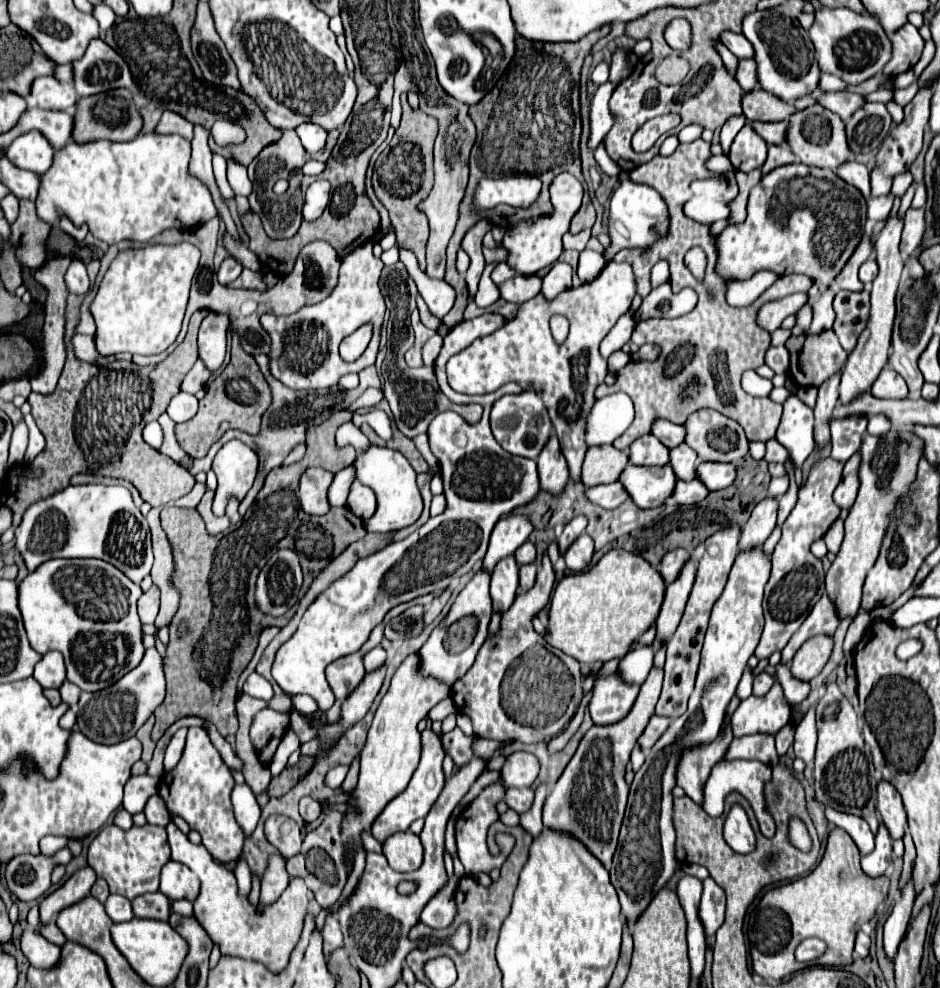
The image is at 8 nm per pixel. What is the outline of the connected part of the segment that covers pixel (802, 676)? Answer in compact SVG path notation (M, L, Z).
M818 634L814 638L808 638L800 646L800 650L796 652L796 656L794 656L792 664L790 664L792 676L798 678L798 680L802 680L802 682L808 682L816 674L820 674L820 670L824 668L824 664L830 658L832 646L834 646L832 636Z

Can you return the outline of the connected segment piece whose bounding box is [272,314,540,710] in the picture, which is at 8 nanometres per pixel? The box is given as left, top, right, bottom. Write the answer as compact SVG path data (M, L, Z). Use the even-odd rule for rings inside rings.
M484 314L456 324L444 336L442 352L434 364L438 386L446 396L450 396L450 400L458 404L476 402L484 408L478 424L468 424L456 412L442 412L428 426L428 444L440 462L440 474L444 480L444 496L448 502L446 510L440 516L430 518L408 538L390 542L384 550L362 558L350 572L332 582L326 592L318 594L304 612L294 636L276 652L276 660L272 664L272 678L286 694L308 694L318 702L320 710L328 710L334 704L334 694L326 682L324 668L342 656L358 652L368 640L372 628L384 620L390 608L446 588L452 578L460 578L470 572L472 566L484 558L490 532L498 518L510 514L516 506L534 500L540 486L536 462L502 450L502 446L494 442L488 422L494 400L504 394L524 392L524 388L518 384L504 384L496 392L468 396L454 392L446 382L448 358L468 348L476 338L492 334L500 326L504 326L504 318L500 314Z

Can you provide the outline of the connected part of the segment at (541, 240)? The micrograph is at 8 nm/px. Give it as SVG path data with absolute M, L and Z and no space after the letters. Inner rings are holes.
M562 172L558 174L552 182L550 182L550 202L552 202L552 212L546 216L538 216L538 218L528 218L518 222L516 226L508 228L504 234L504 242L502 246L508 252L506 264L516 270L522 276L532 276L536 274L540 268L550 266L558 260L558 256L562 254L562 236L568 232L570 220L574 218L574 214L578 212L580 204L582 204L582 184L570 174L570 172Z

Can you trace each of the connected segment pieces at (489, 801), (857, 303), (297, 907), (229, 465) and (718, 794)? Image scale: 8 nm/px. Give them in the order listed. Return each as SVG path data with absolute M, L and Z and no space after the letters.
M490 784L486 786L478 798L474 798L468 808L464 812L460 812L458 820L456 820L456 846L458 846L458 858L460 862L464 864L464 870L466 874L480 874L480 872L490 872L492 868L496 868L496 858L490 856L488 852L488 846L486 846L486 832L488 832L488 826L492 822L498 820L498 812L494 808L496 802L500 802L504 798L504 792L506 788L504 786L498 786L498 784Z
M840 290L834 296L834 332L846 352L854 350L858 334L866 328L868 310L870 310L870 296L868 292L846 292Z
M172 822L166 826L166 832L172 850L172 860L186 864L200 880L200 894L192 902L194 916L200 922L200 926L208 932L212 942L220 946L220 954L262 962L270 972L284 970L290 952L294 950L300 938L304 916L308 912L308 896L306 896L308 888L302 882L302 878L290 878L288 888L274 904L268 904L264 908L258 906L252 908L248 896L238 894L238 886L232 870L216 862L202 844L188 842L186 834L182 834Z
M230 440L218 450L212 462L212 470L218 478L212 510L214 514L222 516L228 496L236 496L238 500L242 500L252 488L258 470L258 456L240 440Z
M720 760L718 766L714 766L714 770L710 770L710 778L706 780L702 810L706 814L710 814L711 817L721 816L726 794L732 790L738 790L752 804L756 818L760 822L760 832L774 832L774 822L764 808L764 796L762 796L764 782L768 782L770 778L772 778L772 770L770 770L770 766L766 766L762 762L756 762L756 760Z

